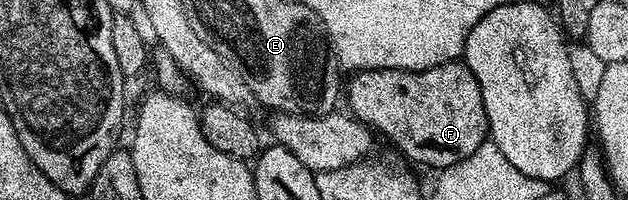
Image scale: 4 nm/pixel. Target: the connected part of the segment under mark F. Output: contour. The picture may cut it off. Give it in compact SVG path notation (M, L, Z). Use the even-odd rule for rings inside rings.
M452 62L452 106L444 102L444 96L438 100L438 92L448 88L450 94L450 76L432 74L432 94L424 98L424 86L420 73L395 68L381 68L356 72L349 77L350 85L345 85L344 100L350 103L349 111L355 120L365 124L379 137L387 136L404 155L418 164L427 164L433 170L441 170L468 158L488 140L486 111L480 106L481 94L478 84L470 84L466 72L458 72L458 62L454 70ZM458 90L462 96L458 96ZM462 100L462 102L458 102ZM478 100L478 102L474 102Z

